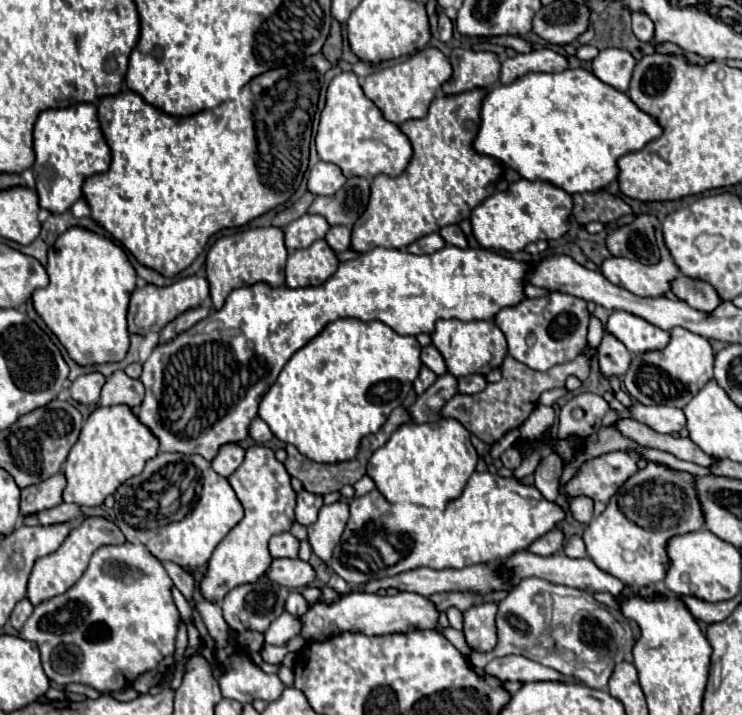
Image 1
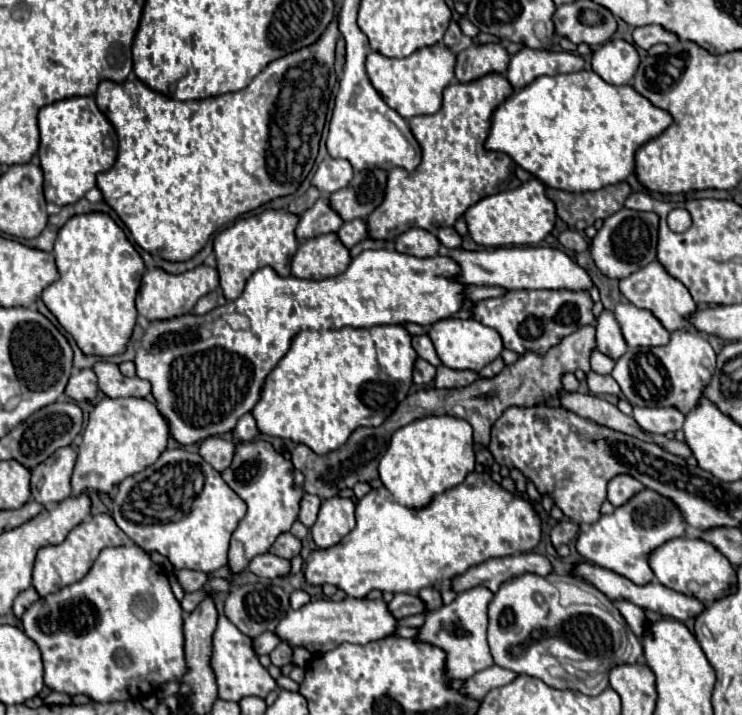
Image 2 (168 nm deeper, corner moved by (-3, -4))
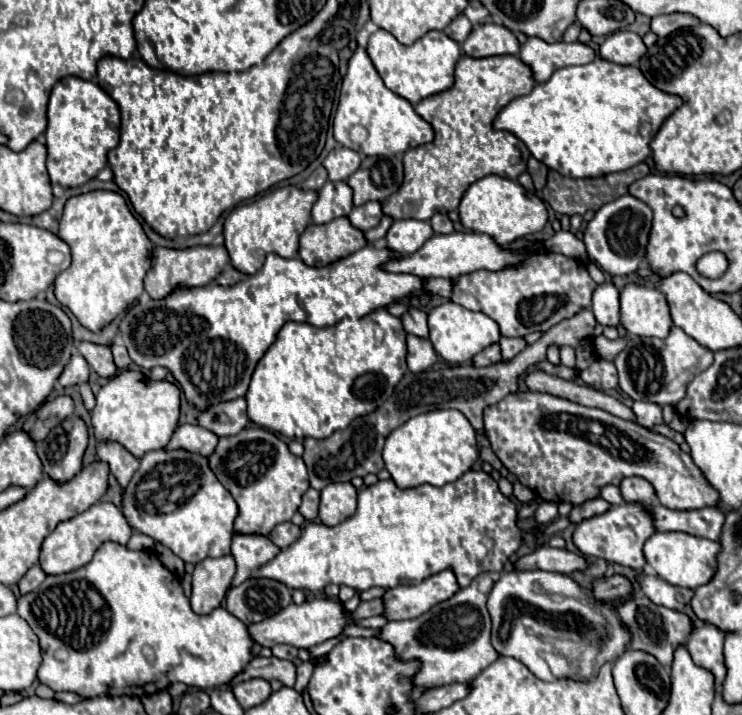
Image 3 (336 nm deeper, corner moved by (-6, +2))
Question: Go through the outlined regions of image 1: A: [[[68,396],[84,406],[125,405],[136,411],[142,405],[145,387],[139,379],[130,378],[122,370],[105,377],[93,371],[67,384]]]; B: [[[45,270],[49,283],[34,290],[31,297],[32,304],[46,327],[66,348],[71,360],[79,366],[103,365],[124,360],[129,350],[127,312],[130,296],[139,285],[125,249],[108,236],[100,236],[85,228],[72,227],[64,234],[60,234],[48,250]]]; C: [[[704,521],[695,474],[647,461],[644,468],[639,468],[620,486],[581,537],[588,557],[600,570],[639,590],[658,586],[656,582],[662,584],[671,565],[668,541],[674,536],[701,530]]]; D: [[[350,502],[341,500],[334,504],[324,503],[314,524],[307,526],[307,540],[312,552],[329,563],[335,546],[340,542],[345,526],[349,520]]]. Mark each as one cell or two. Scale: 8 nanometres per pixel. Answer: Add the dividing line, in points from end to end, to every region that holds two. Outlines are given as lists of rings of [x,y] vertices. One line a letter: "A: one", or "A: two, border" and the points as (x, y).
A: two, border (106, 377), (100, 390), (98, 405)
B: one
C: one
D: one

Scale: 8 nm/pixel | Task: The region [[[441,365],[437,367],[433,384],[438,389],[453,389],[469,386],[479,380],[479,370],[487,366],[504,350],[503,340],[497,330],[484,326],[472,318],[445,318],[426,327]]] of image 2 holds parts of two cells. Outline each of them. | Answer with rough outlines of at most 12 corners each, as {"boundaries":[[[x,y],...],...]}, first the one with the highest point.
{"boundaries":[[[472,318],[426,327],[442,366],[479,372],[504,350]],[[439,365],[433,384],[438,389],[469,386],[479,372]]]}

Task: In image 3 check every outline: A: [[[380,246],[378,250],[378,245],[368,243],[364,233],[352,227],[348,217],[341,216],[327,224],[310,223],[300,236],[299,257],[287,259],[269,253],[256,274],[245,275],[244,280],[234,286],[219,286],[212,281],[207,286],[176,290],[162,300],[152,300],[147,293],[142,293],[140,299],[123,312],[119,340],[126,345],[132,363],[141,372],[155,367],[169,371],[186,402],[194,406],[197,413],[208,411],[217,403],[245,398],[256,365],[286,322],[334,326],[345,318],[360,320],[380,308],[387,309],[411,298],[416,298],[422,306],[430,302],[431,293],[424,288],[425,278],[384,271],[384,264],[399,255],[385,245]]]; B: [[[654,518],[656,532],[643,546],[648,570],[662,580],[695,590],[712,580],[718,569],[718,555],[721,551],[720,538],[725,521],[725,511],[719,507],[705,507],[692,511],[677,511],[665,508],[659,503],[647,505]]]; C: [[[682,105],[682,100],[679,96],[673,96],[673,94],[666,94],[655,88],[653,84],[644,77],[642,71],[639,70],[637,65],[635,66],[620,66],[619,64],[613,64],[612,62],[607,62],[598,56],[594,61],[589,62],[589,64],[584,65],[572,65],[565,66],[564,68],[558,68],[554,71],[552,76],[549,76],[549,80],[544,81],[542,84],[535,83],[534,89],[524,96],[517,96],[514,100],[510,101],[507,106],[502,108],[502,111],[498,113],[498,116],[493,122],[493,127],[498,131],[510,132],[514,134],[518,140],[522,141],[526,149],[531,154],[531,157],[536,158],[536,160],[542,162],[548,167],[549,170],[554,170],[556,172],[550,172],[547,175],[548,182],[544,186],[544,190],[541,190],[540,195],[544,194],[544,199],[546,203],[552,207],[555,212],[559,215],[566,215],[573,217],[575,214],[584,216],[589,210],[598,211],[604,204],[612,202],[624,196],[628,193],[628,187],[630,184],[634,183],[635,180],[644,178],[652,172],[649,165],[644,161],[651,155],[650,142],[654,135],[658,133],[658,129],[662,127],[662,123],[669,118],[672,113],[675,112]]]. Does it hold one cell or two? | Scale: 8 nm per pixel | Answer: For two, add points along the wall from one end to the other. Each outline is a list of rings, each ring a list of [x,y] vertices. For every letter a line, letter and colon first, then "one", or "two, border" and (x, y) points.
A: two, border (369, 243), (349, 255), (321, 267), (308, 265), (299, 256)
B: two, border (656, 531), (685, 531), (693, 535), (719, 541)
C: two, border (644, 163), (636, 163), (627, 169), (596, 177), (573, 178), (555, 172)

